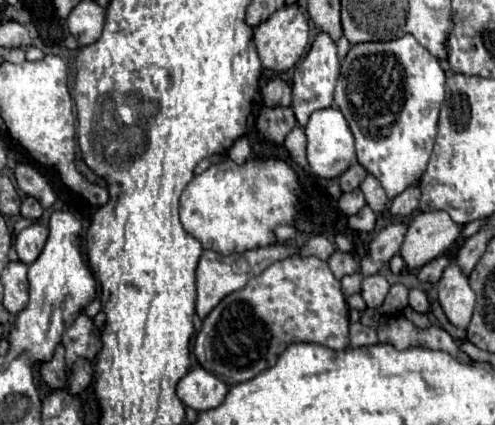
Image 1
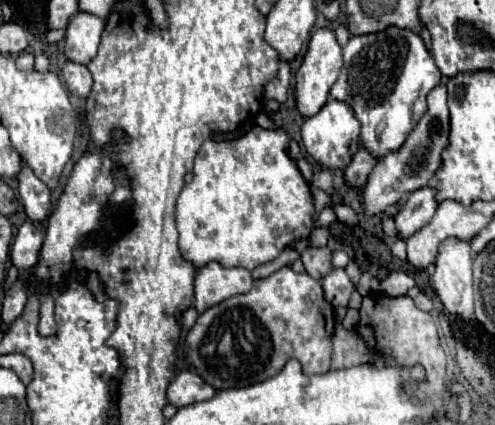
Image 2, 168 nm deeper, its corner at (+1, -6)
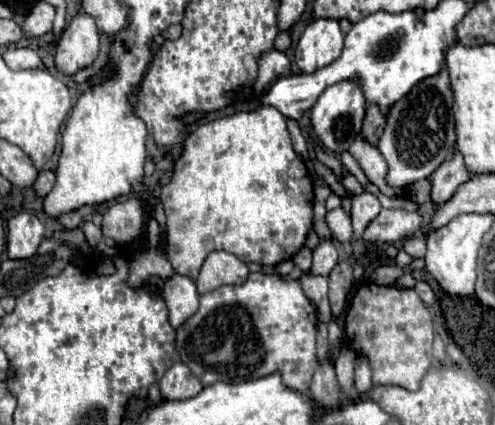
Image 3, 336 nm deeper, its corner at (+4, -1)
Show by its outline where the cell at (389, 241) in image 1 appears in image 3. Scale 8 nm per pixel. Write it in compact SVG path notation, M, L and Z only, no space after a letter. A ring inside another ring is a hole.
M458 150L452 152L452 156L448 160L444 160L436 172L432 174L432 200L434 204L444 204L446 200L450 200L454 196L454 192L458 190L460 184L468 182L472 178L470 170L464 166L462 154Z

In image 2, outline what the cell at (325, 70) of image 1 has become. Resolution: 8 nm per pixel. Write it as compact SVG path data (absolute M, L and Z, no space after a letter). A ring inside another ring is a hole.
M317 29L311 35L309 41L309 49L307 55L299 67L299 71L295 73L295 89L297 89L297 111L303 117L313 117L329 99L329 89L333 87L333 83L337 81L337 75L341 71L343 59L341 59L341 47L335 39L335 33L329 29Z

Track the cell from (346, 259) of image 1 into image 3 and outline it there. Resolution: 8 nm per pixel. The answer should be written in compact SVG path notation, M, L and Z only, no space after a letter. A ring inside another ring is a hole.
M216 250L210 252L204 260L200 276L196 280L198 292L206 294L208 290L216 290L224 284L244 284L248 278L248 266L238 260L234 254Z

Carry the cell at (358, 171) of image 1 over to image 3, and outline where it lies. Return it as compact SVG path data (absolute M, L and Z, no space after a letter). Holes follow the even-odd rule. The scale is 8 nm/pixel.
M370 104L368 110L366 110L366 118L364 118L364 126L362 126L362 136L368 142L378 144L378 140L382 136L382 130L384 130L384 124L386 124L386 114L380 110L378 104Z

